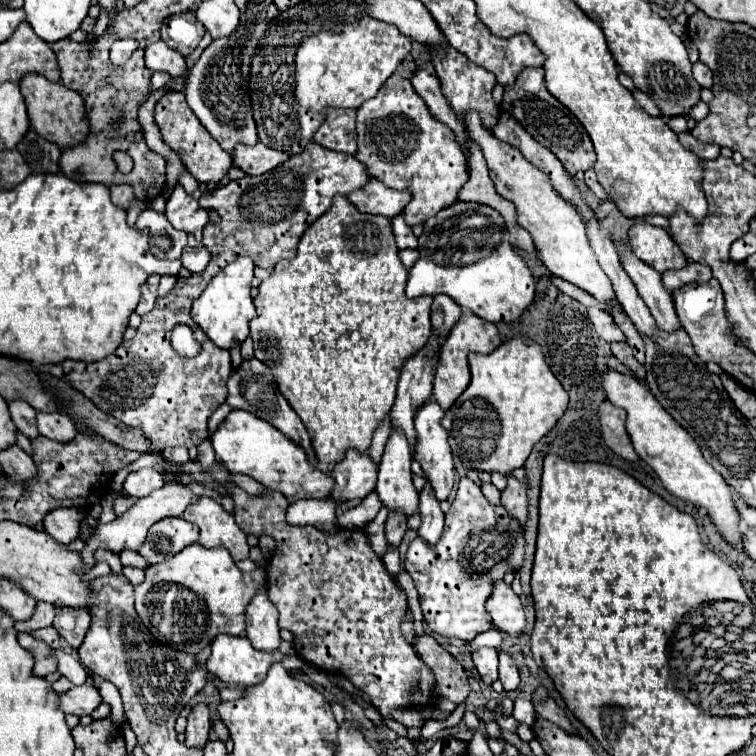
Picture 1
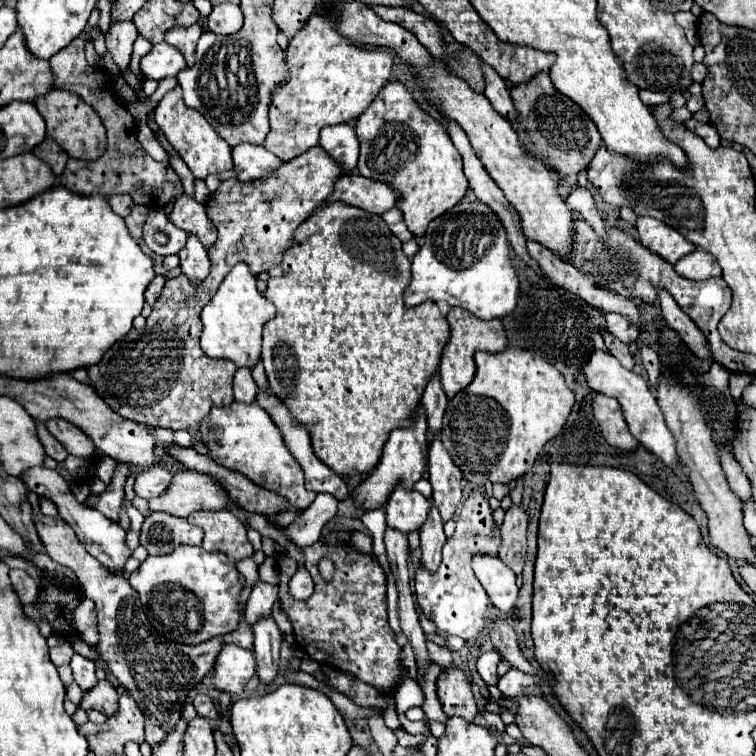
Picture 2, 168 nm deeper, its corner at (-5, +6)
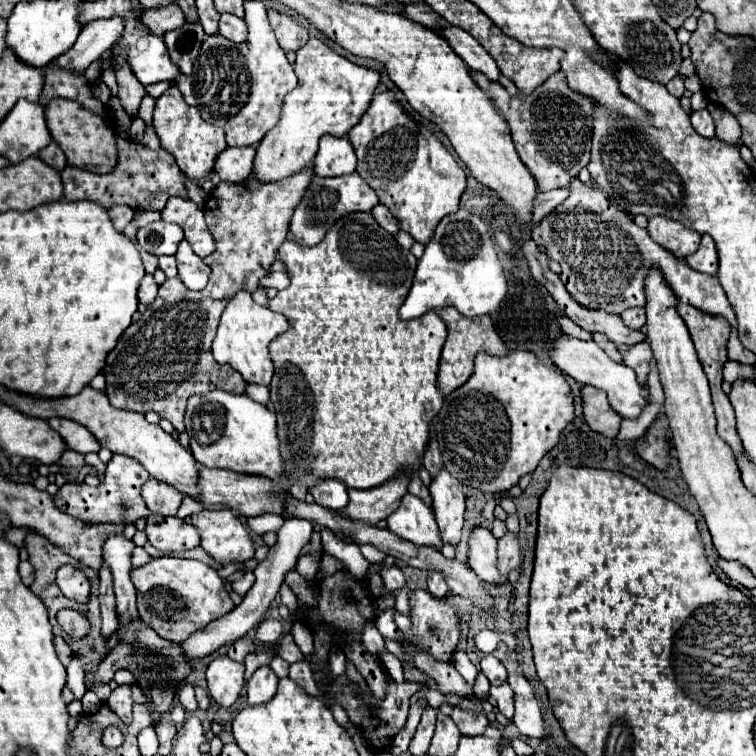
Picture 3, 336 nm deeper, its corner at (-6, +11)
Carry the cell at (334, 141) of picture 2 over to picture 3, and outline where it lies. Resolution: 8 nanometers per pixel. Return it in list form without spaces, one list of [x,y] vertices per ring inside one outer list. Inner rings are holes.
[[[324,135],[314,159],[314,173],[320,177],[340,177],[356,169],[356,153],[346,137]]]

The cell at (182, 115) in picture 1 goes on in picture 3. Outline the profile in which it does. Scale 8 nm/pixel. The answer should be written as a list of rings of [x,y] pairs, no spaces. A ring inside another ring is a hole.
[[[172,85],[162,97],[156,99],[154,127],[160,137],[162,149],[172,153],[178,167],[182,169],[182,173],[194,181],[204,179],[212,171],[218,153],[222,153],[228,147],[226,139],[224,139],[224,129],[206,123],[200,117],[200,113],[184,101],[184,97],[176,85]]]

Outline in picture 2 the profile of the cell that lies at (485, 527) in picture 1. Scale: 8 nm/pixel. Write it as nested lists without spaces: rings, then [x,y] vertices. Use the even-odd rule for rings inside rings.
[[[473,490],[469,498],[463,502],[455,534],[445,542],[443,560],[437,572],[431,574],[423,564],[417,566],[415,572],[417,602],[423,614],[437,626],[437,634],[441,636],[461,636],[463,640],[475,640],[485,630],[489,630],[499,616],[499,610],[491,604],[471,568],[471,560],[475,554],[491,554],[491,556],[499,554],[497,550],[501,546],[501,534],[491,512],[493,510],[489,508],[485,494]]]

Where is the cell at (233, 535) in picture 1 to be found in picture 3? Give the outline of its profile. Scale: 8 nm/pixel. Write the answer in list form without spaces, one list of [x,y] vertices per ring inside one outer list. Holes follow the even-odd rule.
[[[204,509],[186,517],[186,521],[198,529],[200,547],[222,567],[236,561],[244,563],[254,557],[254,545],[248,531],[230,509]]]

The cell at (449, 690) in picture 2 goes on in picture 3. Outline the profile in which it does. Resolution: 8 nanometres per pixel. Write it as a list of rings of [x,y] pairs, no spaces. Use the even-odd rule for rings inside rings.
[[[454,709],[452,711],[452,721],[458,725],[460,733],[468,735],[468,737],[476,737],[476,735],[484,733],[484,729],[488,727],[488,719],[482,713],[474,713],[474,711]]]

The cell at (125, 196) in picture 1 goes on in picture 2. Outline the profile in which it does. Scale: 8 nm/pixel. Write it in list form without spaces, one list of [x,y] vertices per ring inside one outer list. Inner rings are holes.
[[[113,194],[113,196],[109,198],[109,204],[111,204],[111,208],[113,208],[119,216],[125,218],[125,216],[131,212],[133,198],[131,198],[129,194]]]

